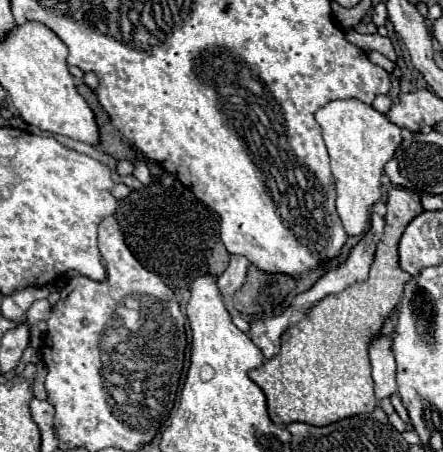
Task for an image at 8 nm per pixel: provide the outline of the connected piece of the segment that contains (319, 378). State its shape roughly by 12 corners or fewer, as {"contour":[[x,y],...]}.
{"contour":[[393,187],[369,277],[319,301],[249,371],[275,425],[373,411],[367,347],[411,275],[423,207]]}

